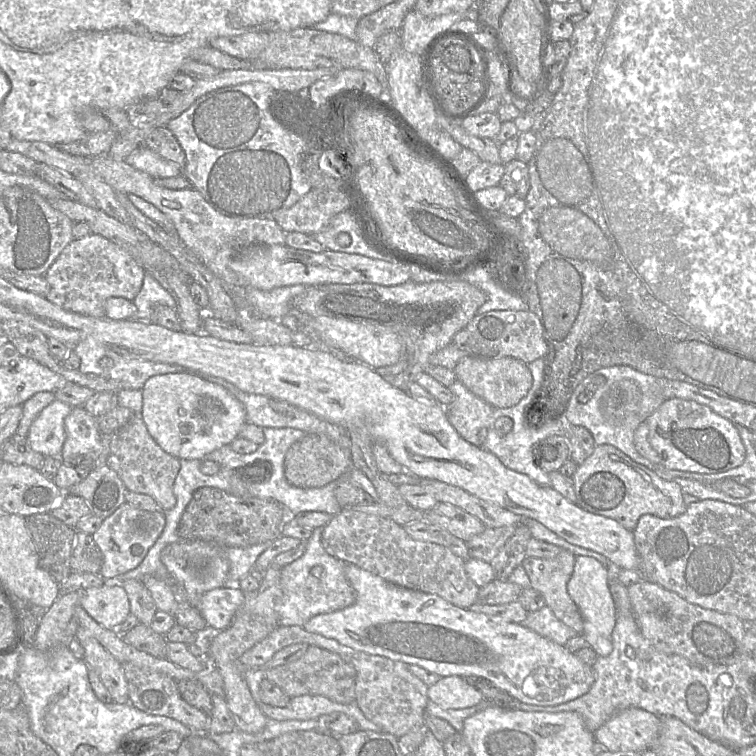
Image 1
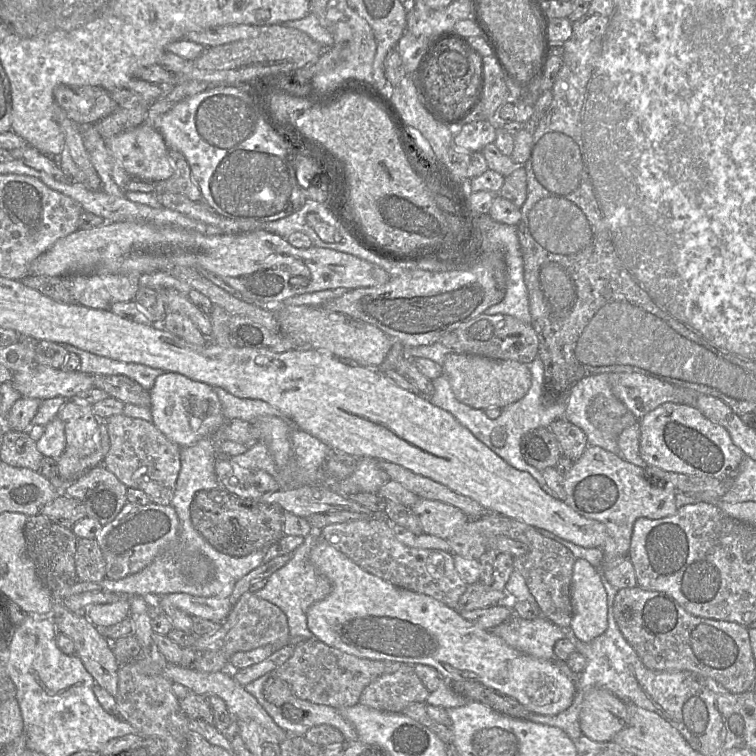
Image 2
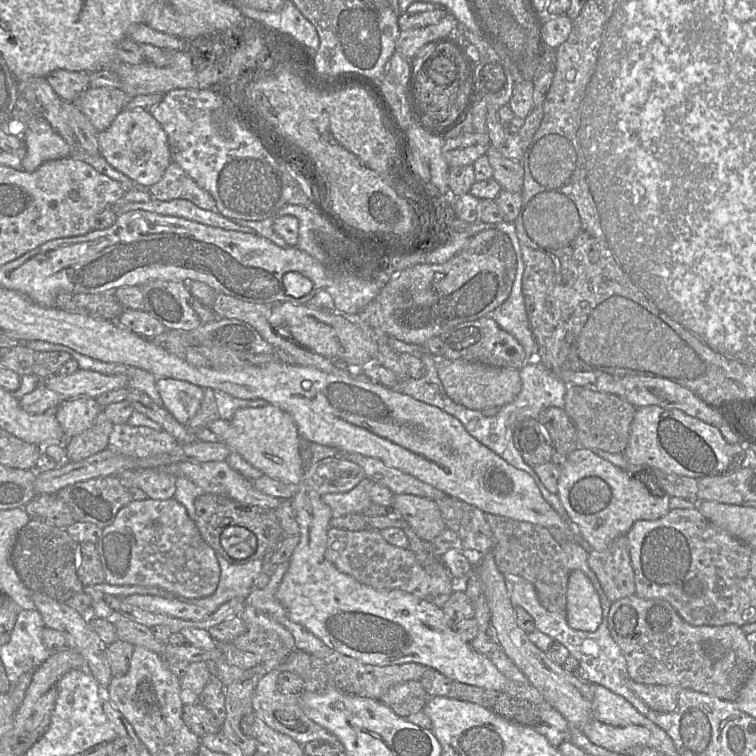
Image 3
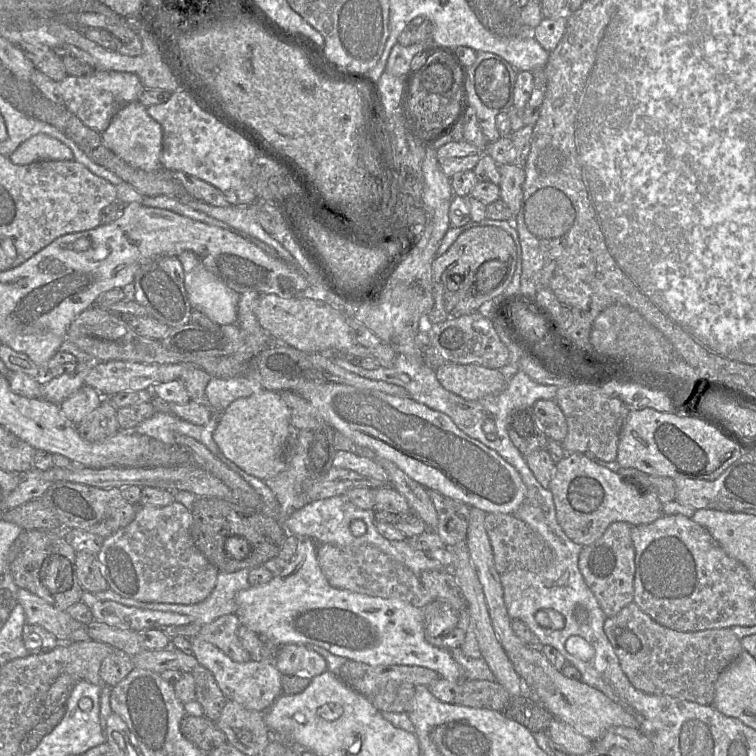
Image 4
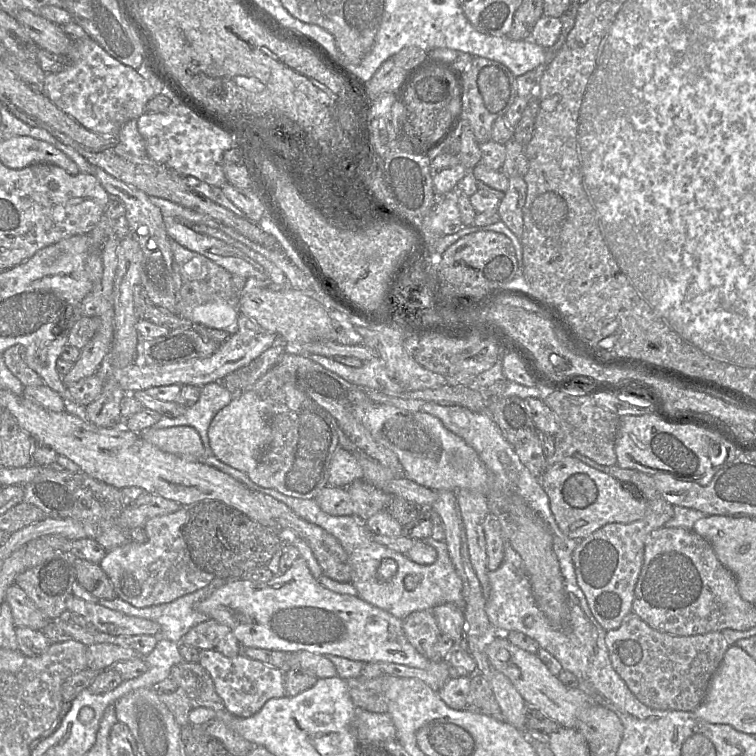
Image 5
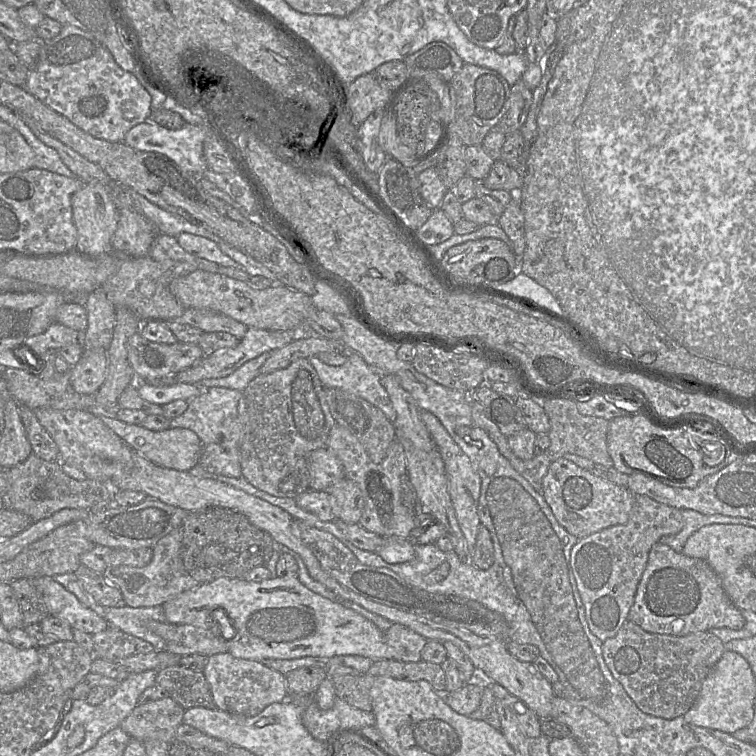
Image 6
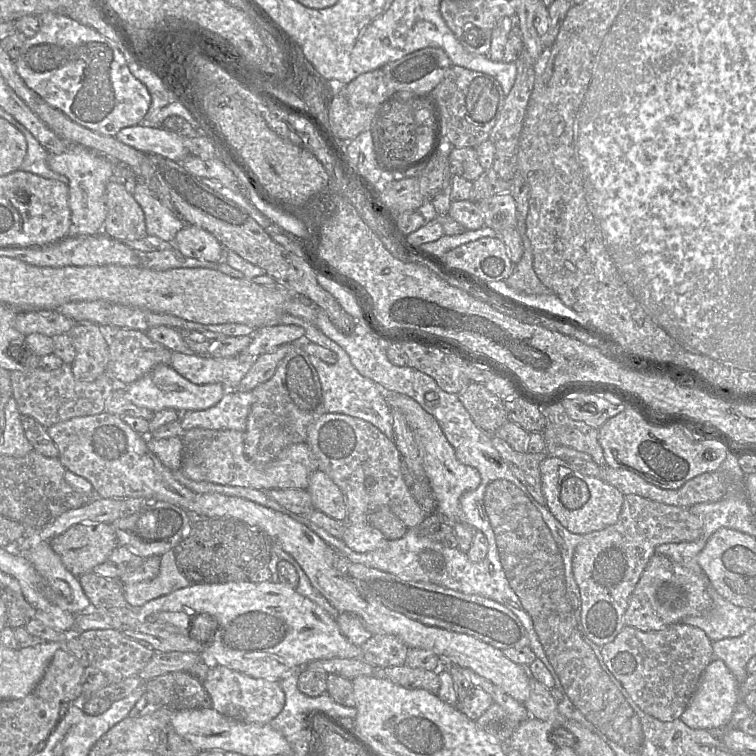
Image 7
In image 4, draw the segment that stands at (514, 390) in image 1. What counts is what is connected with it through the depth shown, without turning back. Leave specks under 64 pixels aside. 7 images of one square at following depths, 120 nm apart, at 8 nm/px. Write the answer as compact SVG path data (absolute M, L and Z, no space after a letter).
M445 364L435 371L438 381L447 391L466 400L480 400L498 394L507 385L499 369L478 364Z

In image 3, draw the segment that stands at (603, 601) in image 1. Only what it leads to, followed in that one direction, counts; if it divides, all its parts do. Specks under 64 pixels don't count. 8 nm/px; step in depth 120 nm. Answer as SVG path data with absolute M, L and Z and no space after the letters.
M580 570L569 575L566 620L575 630L595 632L602 622L598 593L589 578Z

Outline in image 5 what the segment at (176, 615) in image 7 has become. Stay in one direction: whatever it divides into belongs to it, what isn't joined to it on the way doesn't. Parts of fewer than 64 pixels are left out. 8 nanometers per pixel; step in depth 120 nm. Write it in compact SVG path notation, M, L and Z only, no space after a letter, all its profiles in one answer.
M300 556L286 572L267 582L230 581L207 599L196 603L194 610L228 626L242 648L287 653L308 651L364 663L396 663L419 669L425 669L431 663L407 640L402 619L358 596L328 590L313 577L306 561Z

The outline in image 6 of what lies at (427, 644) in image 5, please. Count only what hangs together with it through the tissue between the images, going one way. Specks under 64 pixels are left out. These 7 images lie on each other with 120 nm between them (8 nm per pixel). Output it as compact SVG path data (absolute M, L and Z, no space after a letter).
M393 624L384 632L385 642L391 648L391 658L404 663L421 660L421 651L428 640L408 627Z

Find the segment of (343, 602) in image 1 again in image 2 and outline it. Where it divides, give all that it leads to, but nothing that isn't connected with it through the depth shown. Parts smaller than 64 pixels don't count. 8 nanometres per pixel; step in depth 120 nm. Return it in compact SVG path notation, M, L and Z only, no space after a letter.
M312 531L294 550L291 559L267 578L261 590L254 592L258 597L273 603L282 610L287 617L291 638L302 638L304 641L314 638L308 629L307 610L314 603L326 598L333 589L331 581L319 574L310 561L310 552L319 539L320 532Z

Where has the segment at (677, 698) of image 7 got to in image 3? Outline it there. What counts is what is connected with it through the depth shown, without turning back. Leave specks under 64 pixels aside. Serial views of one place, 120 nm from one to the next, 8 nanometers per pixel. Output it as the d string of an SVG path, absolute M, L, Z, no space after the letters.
M636 594L619 599L612 602L607 622L612 639L626 659L630 678L640 684L676 686L735 701L754 667L749 655L749 643L739 626L690 625L668 602L661 599L643 599Z

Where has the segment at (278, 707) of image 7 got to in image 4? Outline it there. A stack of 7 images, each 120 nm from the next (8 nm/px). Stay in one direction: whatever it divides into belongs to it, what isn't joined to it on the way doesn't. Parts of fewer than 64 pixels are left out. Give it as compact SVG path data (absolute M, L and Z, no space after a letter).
M195 636L190 639L193 654L198 663L209 670L227 700L232 700L246 709L265 713L282 694L282 674L269 660L235 662L213 644Z

